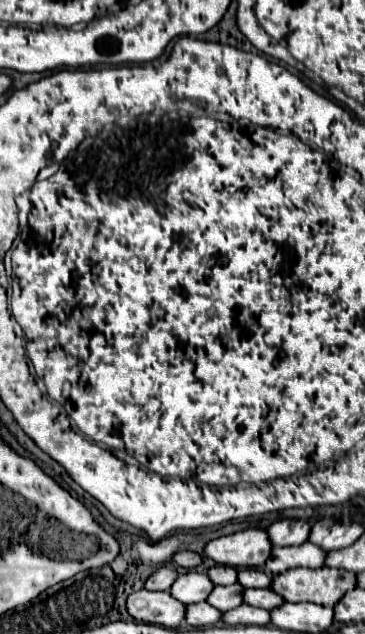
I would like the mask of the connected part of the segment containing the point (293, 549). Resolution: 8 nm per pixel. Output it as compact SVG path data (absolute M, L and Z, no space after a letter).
M312 542L300 546L282 546L274 548L272 558L268 558L266 566L272 574L282 574L290 568L322 568L326 560L326 552L320 546L312 546Z

